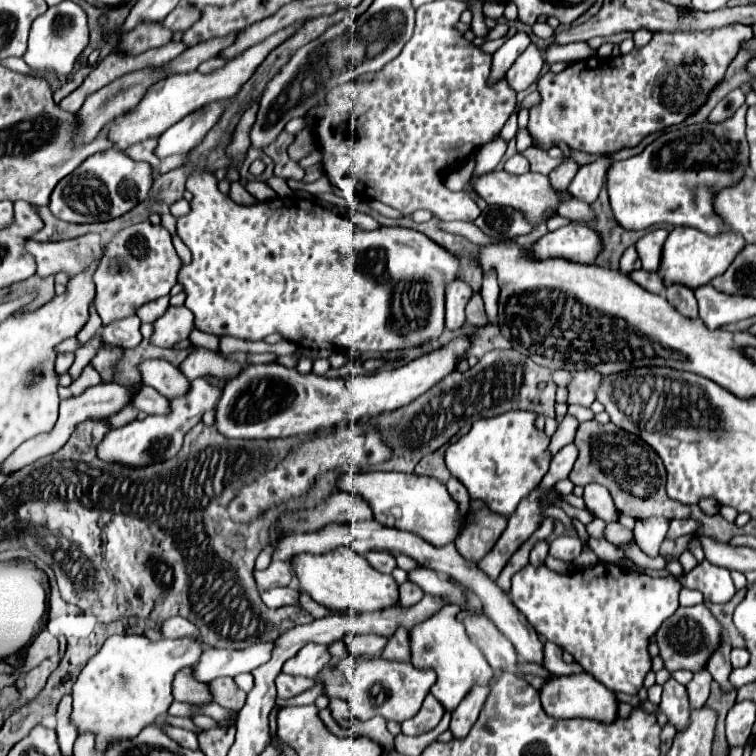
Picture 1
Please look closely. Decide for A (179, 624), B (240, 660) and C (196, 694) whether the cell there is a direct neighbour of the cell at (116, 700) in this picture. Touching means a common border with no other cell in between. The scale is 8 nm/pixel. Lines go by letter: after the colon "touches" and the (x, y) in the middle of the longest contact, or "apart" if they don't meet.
A: touches (181, 637)
B: touches (198, 660)
C: touches (173, 679)

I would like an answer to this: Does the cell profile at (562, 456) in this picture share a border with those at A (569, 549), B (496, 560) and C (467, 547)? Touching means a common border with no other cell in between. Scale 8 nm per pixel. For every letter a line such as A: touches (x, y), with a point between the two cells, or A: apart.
A: apart
B: touches (545, 487)
C: apart

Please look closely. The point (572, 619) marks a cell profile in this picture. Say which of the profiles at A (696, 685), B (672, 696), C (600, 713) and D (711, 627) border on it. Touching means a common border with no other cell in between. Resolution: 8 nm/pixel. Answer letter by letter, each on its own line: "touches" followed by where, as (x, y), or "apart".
A: apart
B: apart
C: touches (599, 681)
D: touches (665, 620)

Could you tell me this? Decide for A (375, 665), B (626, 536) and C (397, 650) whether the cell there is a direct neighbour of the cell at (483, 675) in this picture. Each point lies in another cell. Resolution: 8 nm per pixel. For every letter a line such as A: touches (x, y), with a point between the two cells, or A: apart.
A: touches (424, 668)
B: apart
C: touches (409, 645)

